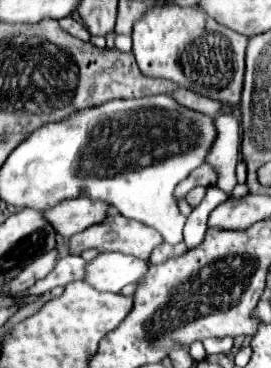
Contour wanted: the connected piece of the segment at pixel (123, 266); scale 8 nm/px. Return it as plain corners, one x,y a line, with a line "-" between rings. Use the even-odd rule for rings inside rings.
103,252
89,262
85,282
99,292
121,292
123,286
139,282
149,270
149,264
137,256
123,252

